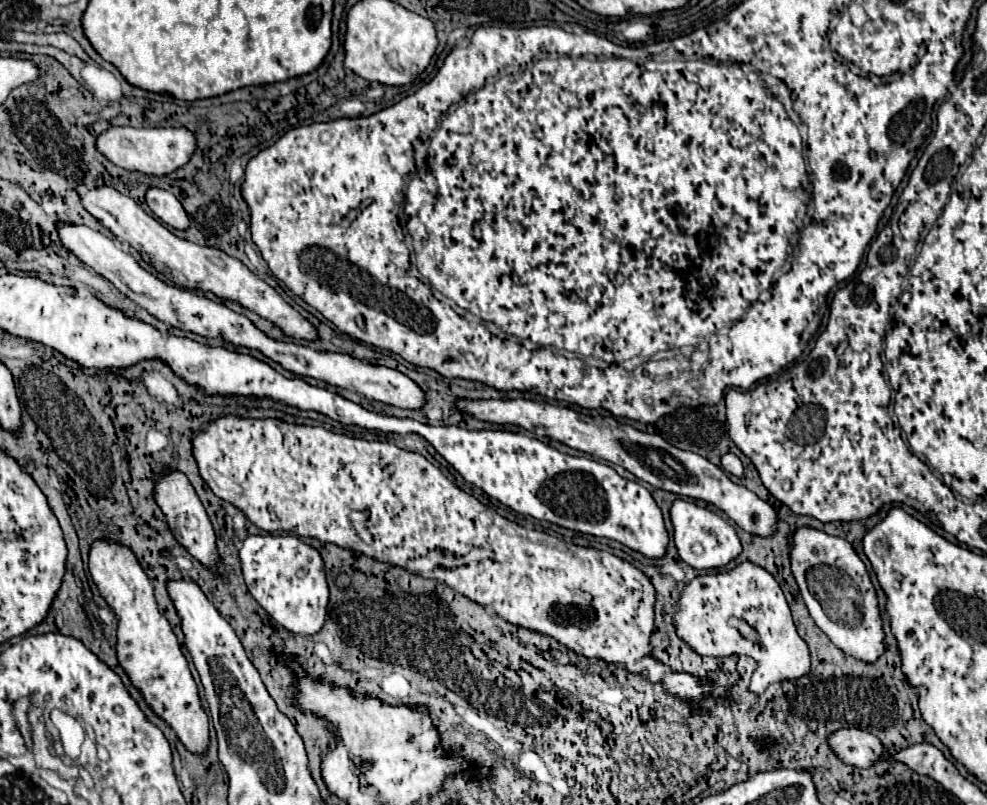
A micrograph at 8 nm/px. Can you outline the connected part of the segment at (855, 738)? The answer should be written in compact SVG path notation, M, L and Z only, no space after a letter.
M861 730L835 732L831 746L845 764L859 768L871 766L881 756L881 742L873 734Z

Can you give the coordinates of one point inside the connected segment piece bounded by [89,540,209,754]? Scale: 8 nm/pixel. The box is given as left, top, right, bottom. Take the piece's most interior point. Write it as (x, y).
(147, 648)

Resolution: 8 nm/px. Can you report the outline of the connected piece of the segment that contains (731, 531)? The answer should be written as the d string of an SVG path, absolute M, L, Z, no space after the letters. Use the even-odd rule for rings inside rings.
M675 500L671 506L671 522L675 528L673 536L675 536L675 546L679 550L679 556L691 568L697 568L697 570L721 568L721 566L727 566L731 560L735 560L741 554L743 546L741 546L741 540L739 540L735 528L727 520L723 520L719 514L715 514L707 508L701 508L687 500ZM693 544L701 544L703 552L695 554Z

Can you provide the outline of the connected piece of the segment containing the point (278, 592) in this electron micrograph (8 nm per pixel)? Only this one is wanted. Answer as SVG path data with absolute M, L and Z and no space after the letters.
M247 536L241 550L241 570L251 596L283 628L295 634L313 636L325 626L329 590L321 554L297 536Z

